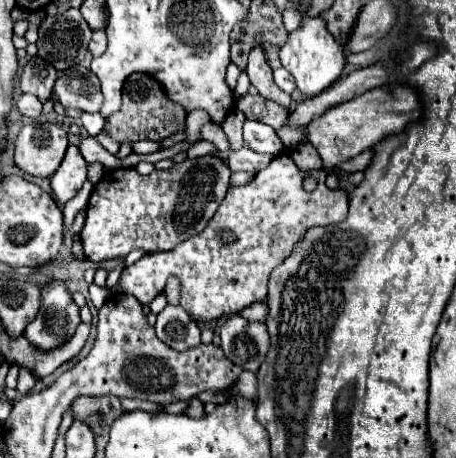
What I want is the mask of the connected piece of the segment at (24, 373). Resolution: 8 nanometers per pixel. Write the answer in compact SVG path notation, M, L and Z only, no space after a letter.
M21 370L21 372L19 372L17 390L19 390L21 394L27 394L27 392L31 392L33 388L35 388L35 378L31 376L31 372L29 372L29 370Z

